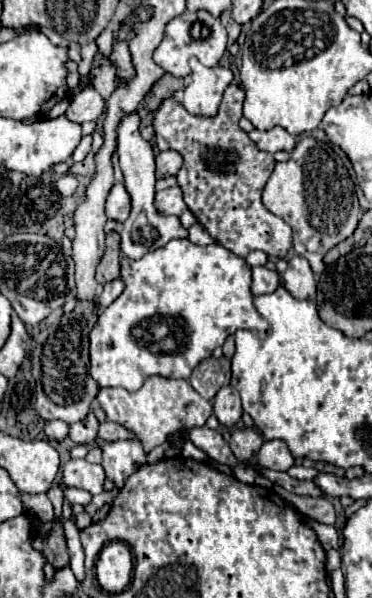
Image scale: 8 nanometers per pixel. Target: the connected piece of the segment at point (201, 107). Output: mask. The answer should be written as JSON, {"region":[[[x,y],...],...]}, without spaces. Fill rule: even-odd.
{"region":[[[197,58],[191,60],[191,78],[189,84],[185,86],[185,98],[183,106],[191,114],[201,114],[201,116],[211,116],[215,114],[223,90],[231,84],[233,72],[223,66],[213,66],[207,68],[203,66]]]}

